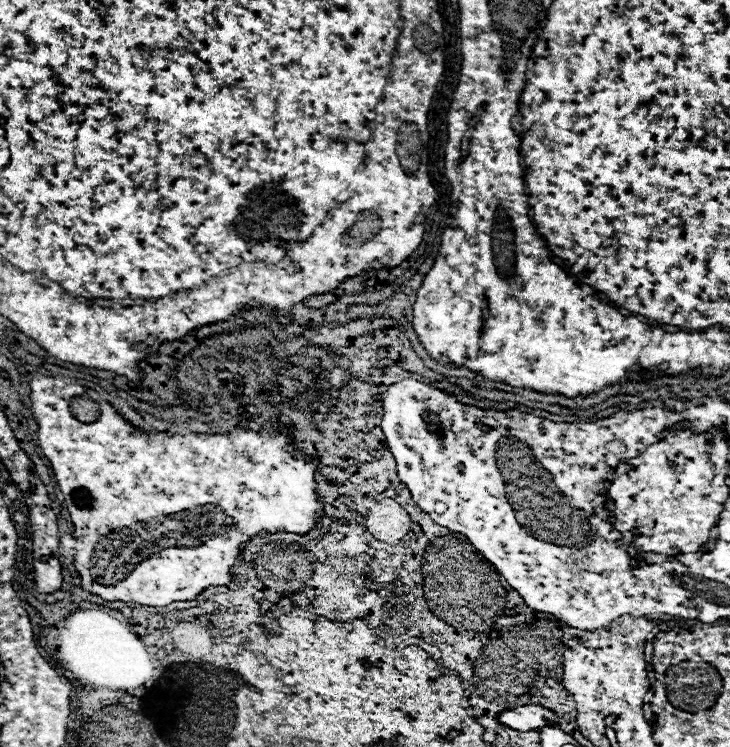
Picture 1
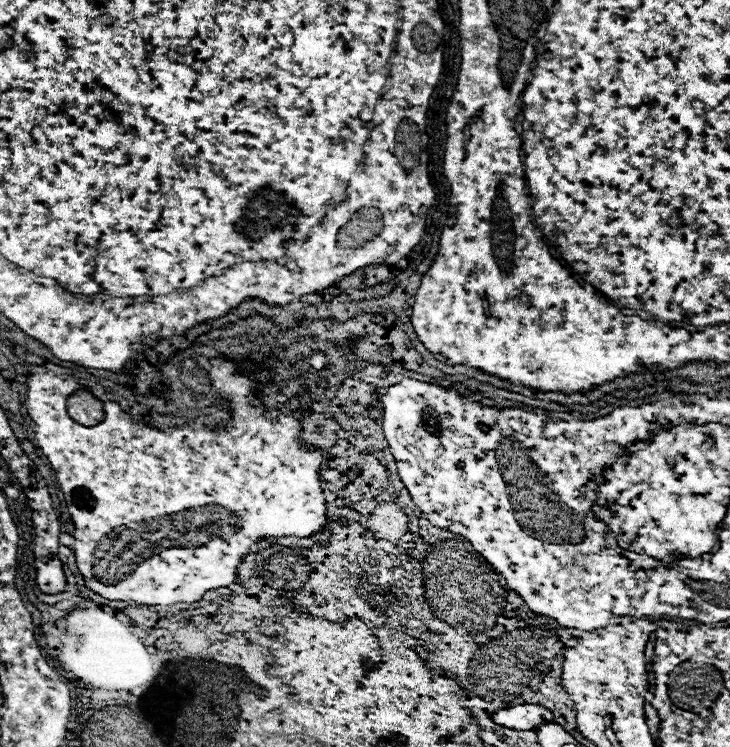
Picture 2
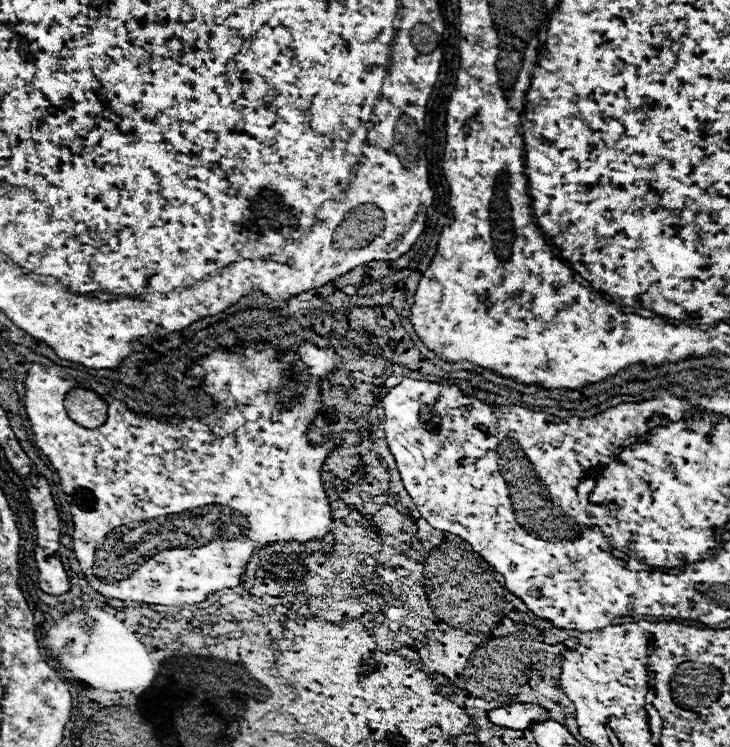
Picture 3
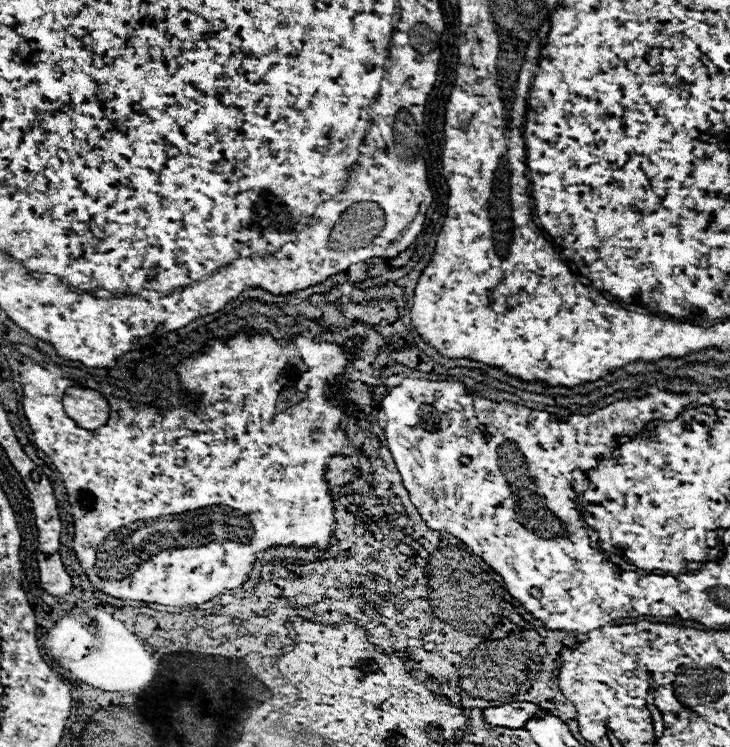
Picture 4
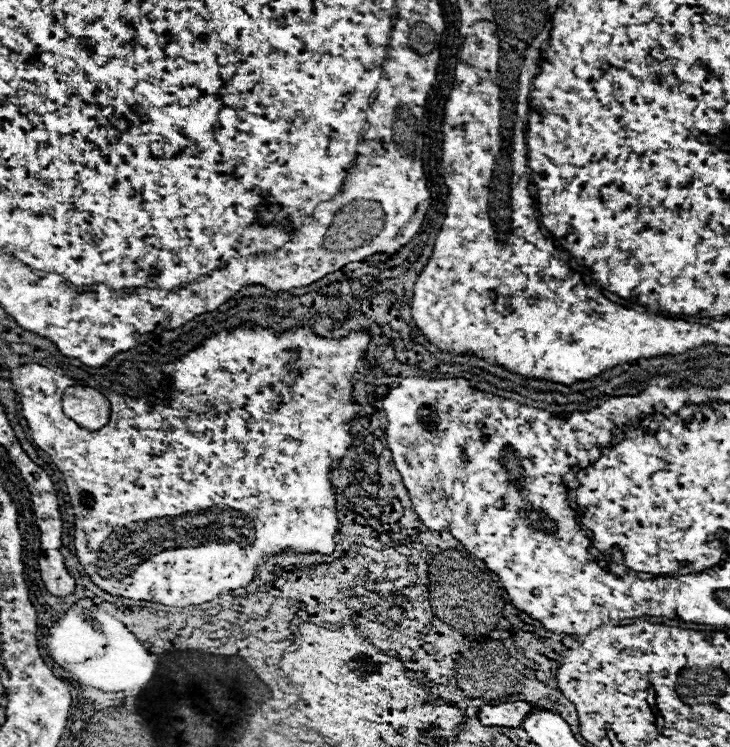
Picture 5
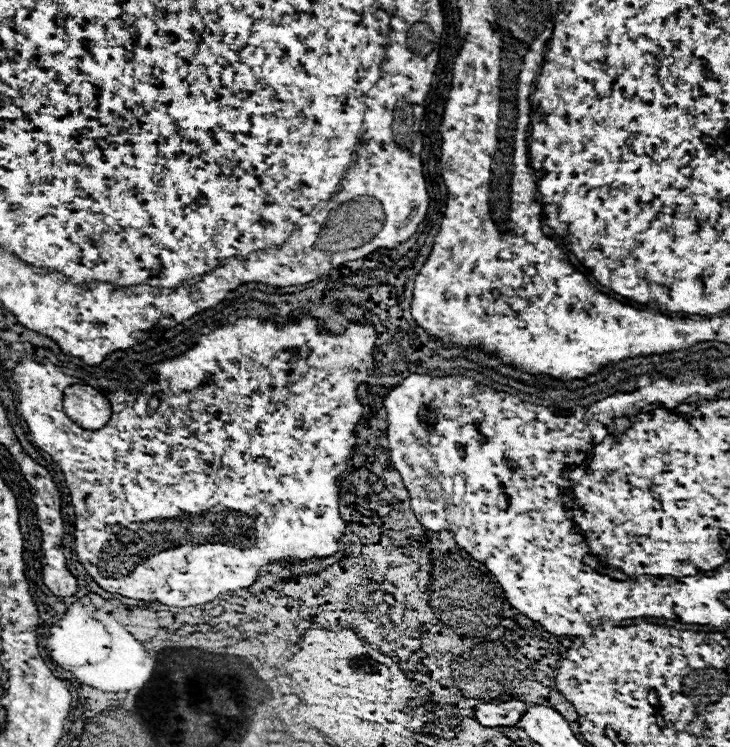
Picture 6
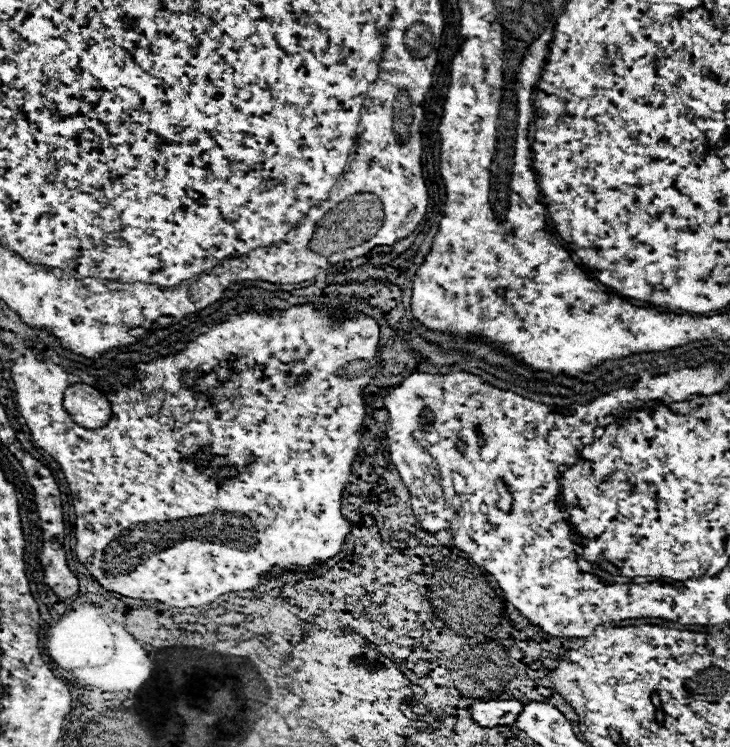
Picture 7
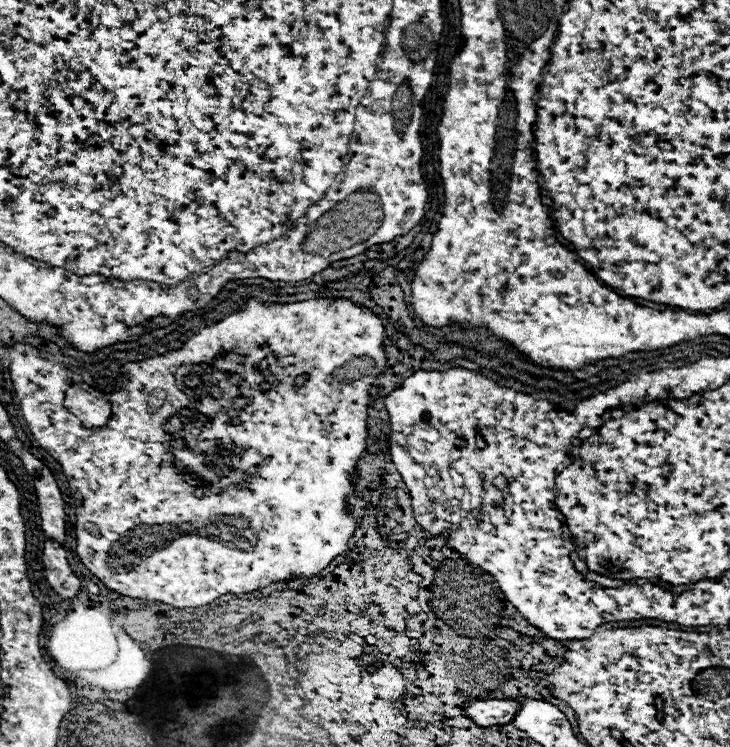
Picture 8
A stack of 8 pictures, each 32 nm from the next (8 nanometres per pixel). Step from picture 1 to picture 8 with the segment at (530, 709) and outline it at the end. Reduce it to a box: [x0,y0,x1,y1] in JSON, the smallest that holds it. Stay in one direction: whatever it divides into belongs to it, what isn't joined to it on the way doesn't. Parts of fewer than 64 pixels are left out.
[464,700,520,728]

